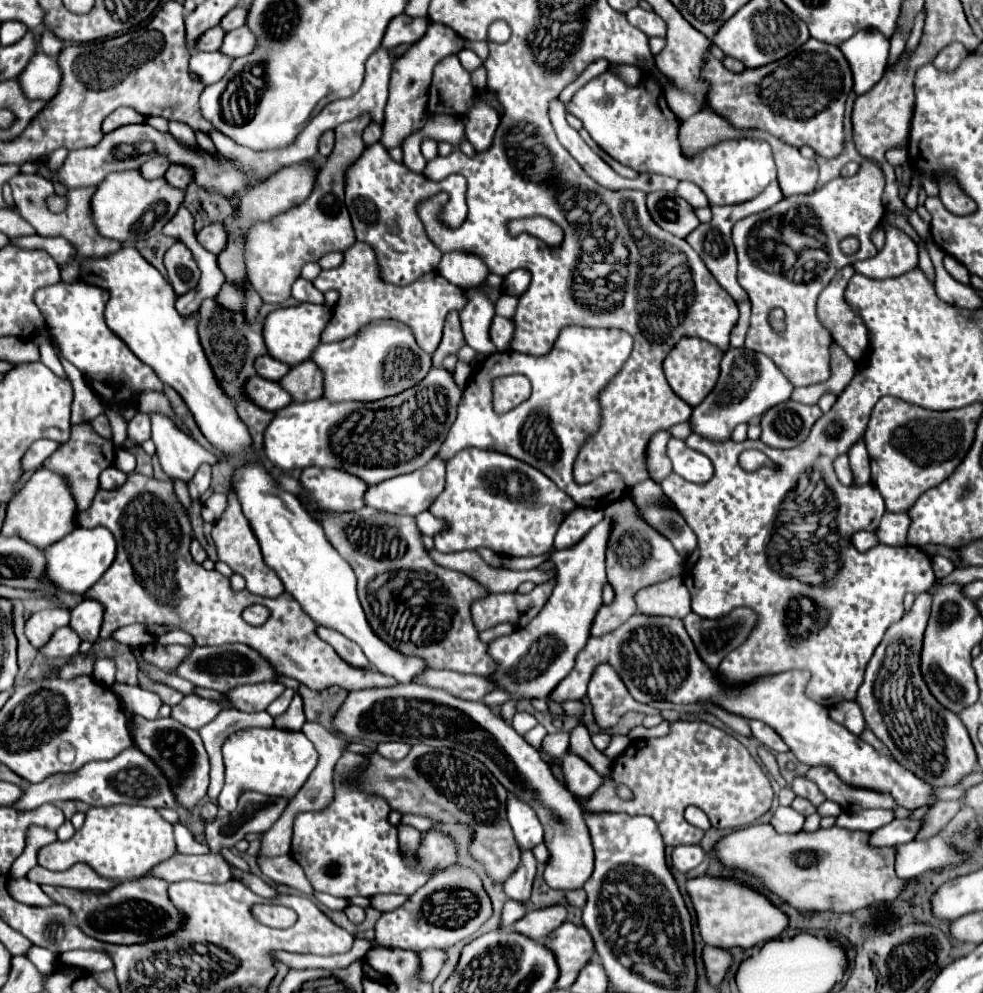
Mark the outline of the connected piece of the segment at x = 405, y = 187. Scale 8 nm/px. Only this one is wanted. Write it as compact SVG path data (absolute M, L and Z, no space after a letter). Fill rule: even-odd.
M378 143L368 145L364 153L346 169L346 207L356 229L356 239L374 247L384 281L408 285L422 275L436 271L442 251L430 243L430 237L418 217L418 205L436 193L452 191L453 188L466 191L466 179L460 174L450 175L441 182L424 179L424 175L412 173L404 163L392 161L388 151Z

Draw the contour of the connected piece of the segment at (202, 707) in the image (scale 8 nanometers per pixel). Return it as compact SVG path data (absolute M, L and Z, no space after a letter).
M186 695L178 705L172 707L172 717L190 729L200 729L210 723L222 707L216 701L202 699L198 695Z

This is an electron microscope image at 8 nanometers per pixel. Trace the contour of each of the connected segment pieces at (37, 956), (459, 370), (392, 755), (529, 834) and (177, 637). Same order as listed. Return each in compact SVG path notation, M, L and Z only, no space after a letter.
M32 947L30 953L28 953L28 959L38 967L40 973L44 975L50 975L56 971L58 967L58 961L56 961L56 955L50 953L48 949L40 949L40 947Z
M456 363L456 371L454 371L454 381L458 381L458 387L460 389L464 389L466 387L466 383L470 381L470 377L472 377L472 365L464 365L464 363Z
M380 743L376 751L378 751L382 757L390 759L390 761L398 761L398 759L402 759L402 757L408 755L410 745L406 745L406 743Z
M508 795L508 823L512 825L516 843L522 851L534 849L544 841L542 823L536 813L524 801L518 801L514 795Z
M170 631L170 633L162 635L162 637L158 637L158 643L162 643L162 645L172 645L172 643L192 645L194 641L192 641L192 637L190 637L188 633L184 633L184 631Z

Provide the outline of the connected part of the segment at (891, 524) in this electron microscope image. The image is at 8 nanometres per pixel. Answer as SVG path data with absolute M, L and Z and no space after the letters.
M886 511L882 521L880 521L880 527L876 531L880 543L884 545L892 545L892 547L900 547L906 543L906 531L908 531L908 525L910 525L910 517L908 513L890 513Z

